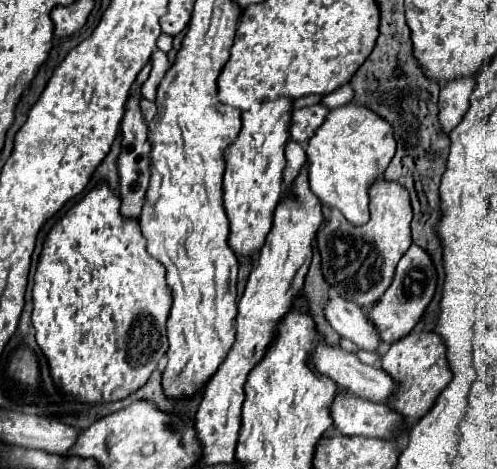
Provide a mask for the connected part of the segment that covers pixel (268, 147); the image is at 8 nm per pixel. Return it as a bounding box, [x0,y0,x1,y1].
[223,99,291,259]

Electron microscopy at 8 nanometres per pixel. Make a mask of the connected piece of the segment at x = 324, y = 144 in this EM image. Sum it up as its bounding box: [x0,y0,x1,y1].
[305,105,395,225]

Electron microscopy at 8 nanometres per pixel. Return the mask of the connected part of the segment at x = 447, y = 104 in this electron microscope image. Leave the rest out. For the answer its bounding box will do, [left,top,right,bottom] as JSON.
[439,75,477,131]

